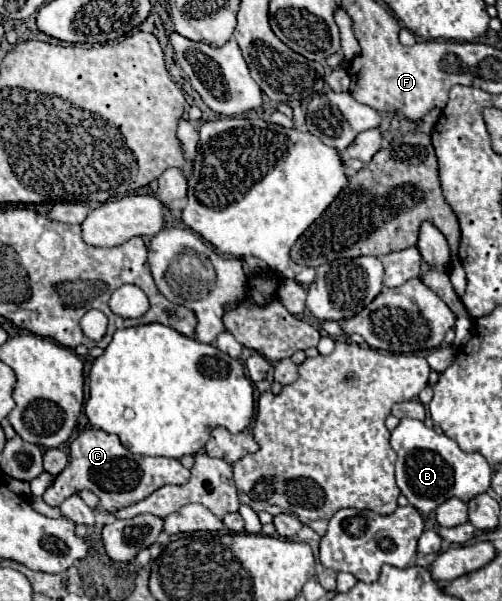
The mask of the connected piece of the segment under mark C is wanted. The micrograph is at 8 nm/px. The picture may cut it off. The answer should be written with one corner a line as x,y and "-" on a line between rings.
97,427
83,431
71,443
71,459
69,465
55,477
53,485
43,493
47,505
59,505
69,495
91,489
99,497
99,509
117,511
119,507
127,507
149,497
155,489
163,487
165,483
183,485
189,479
189,469
185,469
177,459
167,457
143,457
127,451
121,445
117,435
99,431

